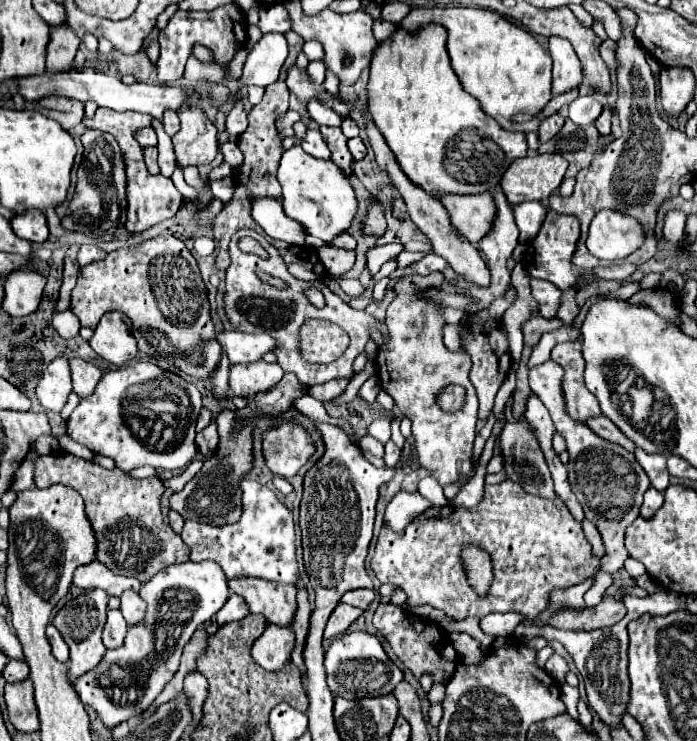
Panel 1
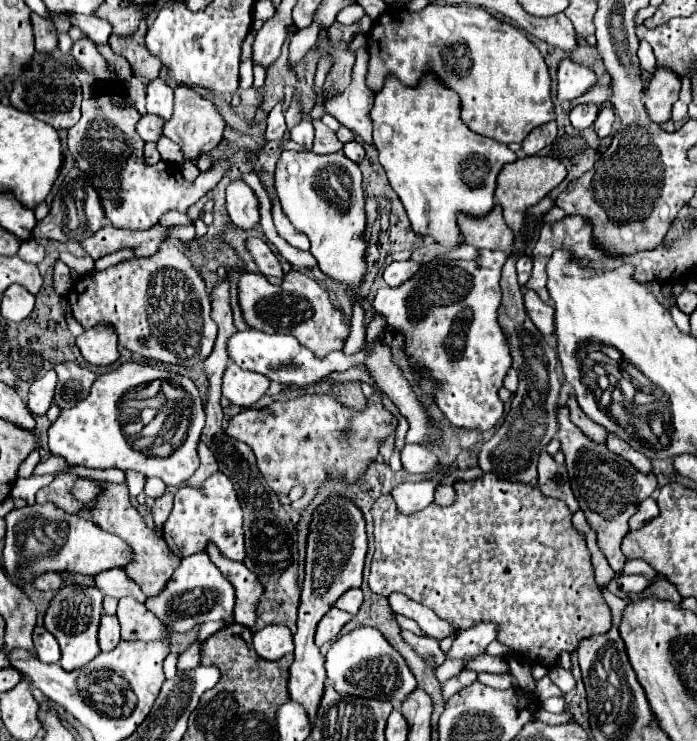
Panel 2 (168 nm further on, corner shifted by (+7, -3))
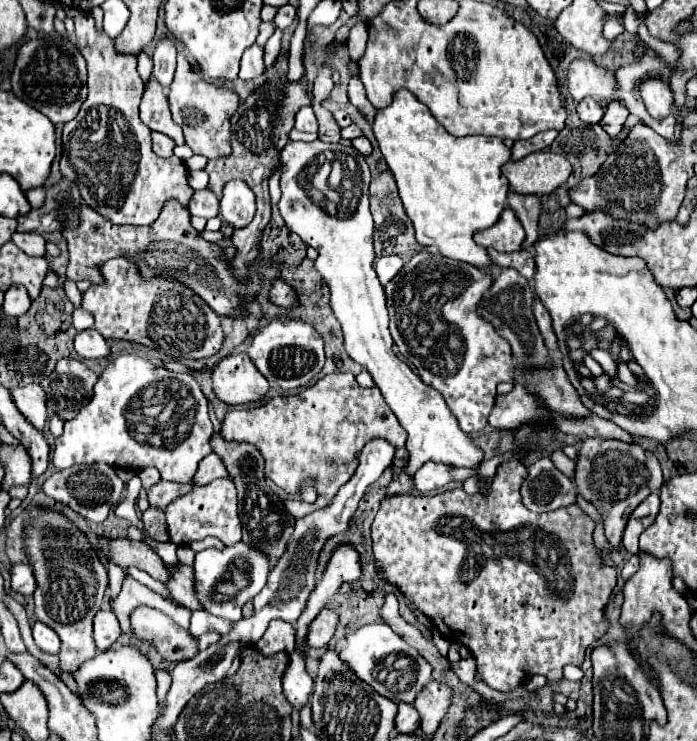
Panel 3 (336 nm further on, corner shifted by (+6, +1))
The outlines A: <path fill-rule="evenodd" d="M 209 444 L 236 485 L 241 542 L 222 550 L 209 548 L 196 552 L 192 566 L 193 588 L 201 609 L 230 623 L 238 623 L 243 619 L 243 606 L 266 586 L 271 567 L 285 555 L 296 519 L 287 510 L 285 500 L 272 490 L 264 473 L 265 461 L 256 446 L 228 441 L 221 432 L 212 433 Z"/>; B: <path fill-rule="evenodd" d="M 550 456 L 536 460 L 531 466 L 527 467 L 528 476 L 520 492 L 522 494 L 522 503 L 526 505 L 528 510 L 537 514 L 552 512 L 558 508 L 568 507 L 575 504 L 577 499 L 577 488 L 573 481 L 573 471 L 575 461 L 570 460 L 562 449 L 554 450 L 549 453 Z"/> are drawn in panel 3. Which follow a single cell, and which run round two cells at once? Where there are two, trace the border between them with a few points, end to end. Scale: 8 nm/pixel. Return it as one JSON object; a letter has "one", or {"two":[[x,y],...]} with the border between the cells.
{"A":{"two":[[241,541],[259,550],[271,566]]},"B":{"two":[[549,456],[551,461],[560,470],[572,477]]}}

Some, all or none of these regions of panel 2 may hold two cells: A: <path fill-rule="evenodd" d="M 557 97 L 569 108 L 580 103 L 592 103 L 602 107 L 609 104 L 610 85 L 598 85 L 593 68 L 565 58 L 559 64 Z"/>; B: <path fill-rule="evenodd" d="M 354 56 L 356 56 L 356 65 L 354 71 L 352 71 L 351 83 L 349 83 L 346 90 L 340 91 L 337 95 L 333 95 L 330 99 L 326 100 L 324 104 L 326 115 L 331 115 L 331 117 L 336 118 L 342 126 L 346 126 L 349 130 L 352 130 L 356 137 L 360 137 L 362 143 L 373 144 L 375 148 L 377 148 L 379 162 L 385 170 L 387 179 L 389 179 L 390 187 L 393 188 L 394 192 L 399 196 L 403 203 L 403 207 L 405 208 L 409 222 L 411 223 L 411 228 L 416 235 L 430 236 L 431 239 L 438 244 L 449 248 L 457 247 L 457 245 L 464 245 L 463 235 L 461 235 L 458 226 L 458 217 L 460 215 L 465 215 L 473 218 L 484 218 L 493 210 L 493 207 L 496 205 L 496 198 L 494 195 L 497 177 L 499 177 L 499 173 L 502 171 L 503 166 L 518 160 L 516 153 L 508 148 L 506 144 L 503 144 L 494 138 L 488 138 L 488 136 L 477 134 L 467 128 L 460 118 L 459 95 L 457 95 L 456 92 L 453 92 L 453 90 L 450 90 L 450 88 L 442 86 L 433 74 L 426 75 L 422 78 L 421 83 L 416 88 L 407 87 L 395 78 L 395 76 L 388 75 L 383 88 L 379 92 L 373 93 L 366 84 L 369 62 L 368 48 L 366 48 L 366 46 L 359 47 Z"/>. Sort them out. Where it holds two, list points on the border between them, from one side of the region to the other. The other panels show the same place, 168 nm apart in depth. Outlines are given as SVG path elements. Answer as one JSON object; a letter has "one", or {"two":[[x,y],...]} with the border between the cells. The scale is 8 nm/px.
{"A":{"two":[[597,85],[593,85],[568,105]]},"B":{"two":[[376,93],[369,112],[373,126],[371,132],[372,143]]}}

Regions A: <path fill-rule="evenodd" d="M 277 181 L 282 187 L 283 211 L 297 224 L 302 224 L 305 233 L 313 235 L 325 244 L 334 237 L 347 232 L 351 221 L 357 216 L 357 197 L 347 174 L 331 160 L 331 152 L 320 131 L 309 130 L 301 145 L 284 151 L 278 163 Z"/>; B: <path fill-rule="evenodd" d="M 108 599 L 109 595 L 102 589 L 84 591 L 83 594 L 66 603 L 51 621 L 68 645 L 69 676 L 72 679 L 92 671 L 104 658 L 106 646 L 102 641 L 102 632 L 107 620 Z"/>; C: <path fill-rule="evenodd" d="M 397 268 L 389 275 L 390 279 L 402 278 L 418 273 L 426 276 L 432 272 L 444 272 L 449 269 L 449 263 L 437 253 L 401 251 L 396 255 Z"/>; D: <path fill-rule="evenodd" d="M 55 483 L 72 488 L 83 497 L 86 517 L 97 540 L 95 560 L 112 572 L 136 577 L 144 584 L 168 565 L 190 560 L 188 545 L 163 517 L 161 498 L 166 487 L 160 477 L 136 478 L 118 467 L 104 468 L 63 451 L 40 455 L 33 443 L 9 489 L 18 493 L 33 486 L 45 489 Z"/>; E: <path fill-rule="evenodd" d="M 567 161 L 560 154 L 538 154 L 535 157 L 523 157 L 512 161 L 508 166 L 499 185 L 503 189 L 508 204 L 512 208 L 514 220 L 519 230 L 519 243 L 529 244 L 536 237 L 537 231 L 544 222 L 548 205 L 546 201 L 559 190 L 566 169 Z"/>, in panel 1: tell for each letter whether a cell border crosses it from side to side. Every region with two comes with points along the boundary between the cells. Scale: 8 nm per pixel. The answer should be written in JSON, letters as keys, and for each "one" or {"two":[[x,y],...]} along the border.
{"A":{"two":[[300,146],[305,152],[317,158],[330,160]]},"B":"one","C":{"two":[[427,254],[402,268],[397,268]]},"D":{"two":[[25,460],[29,460],[33,465],[35,485]]},"E":{"two":[[545,201],[521,201],[510,205]]}}

